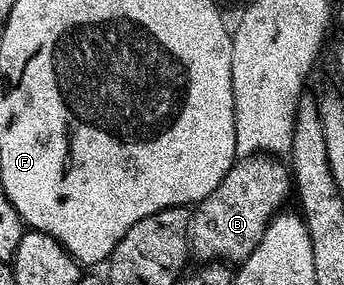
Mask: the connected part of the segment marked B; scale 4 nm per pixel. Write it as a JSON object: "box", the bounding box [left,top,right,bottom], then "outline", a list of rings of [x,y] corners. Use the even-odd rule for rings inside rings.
{"box":[187,155,293,263],"outline":[[[256,155],[236,160],[218,187],[194,206],[187,243],[192,258],[200,262],[220,260],[241,263],[257,247],[271,218],[284,208],[293,193],[290,168],[278,156]]]}

